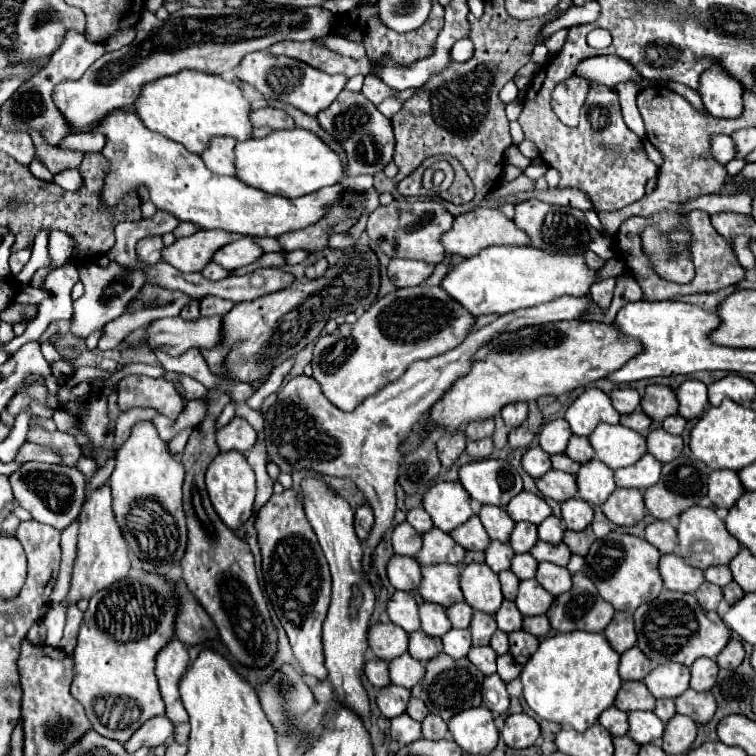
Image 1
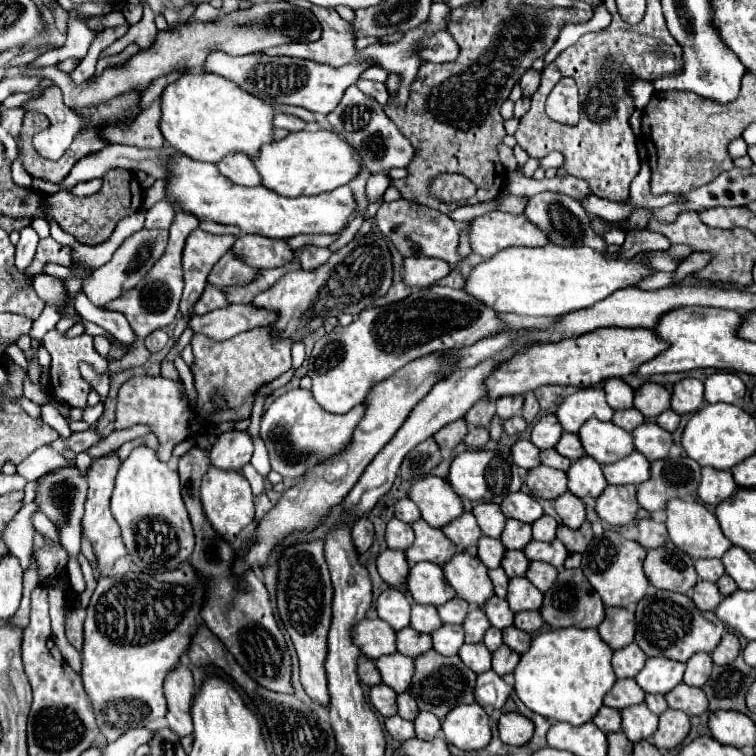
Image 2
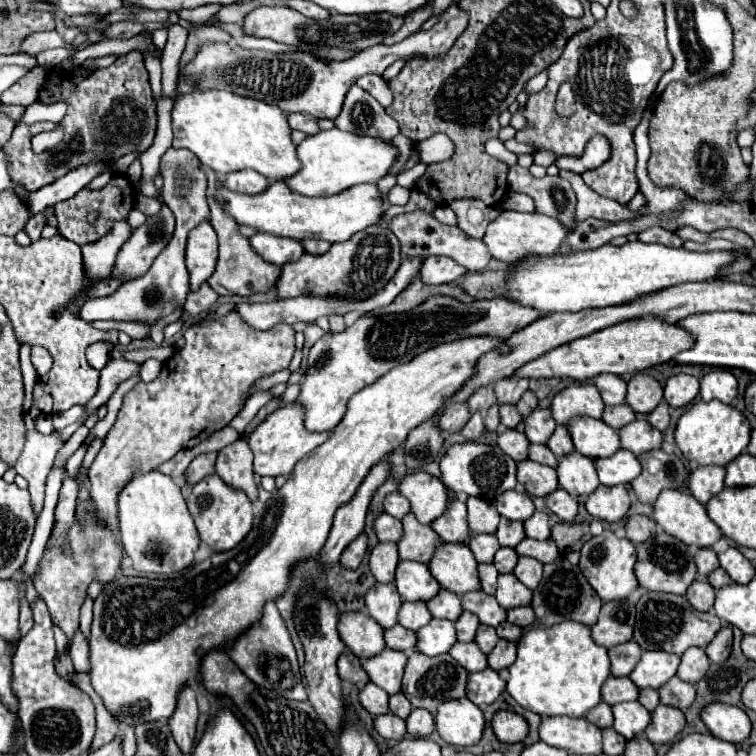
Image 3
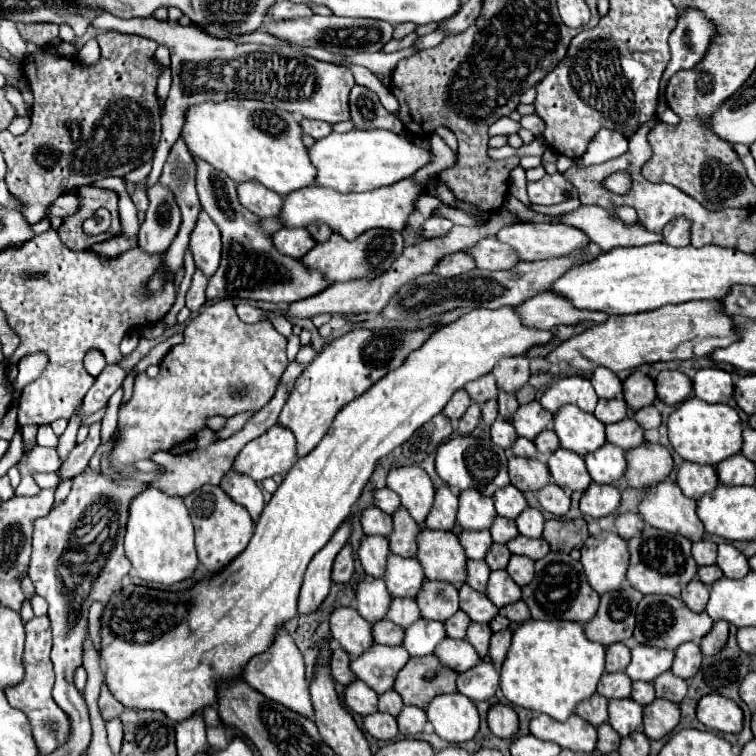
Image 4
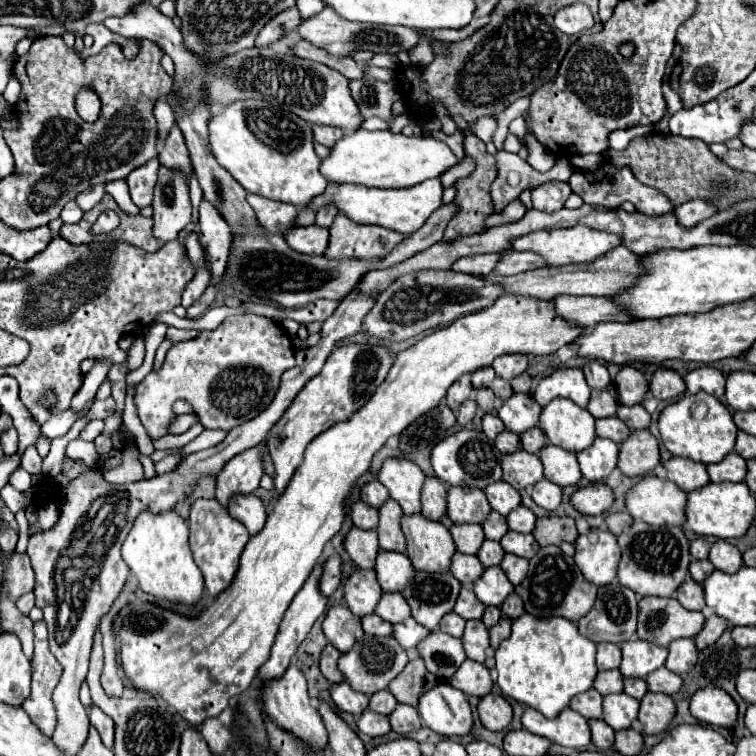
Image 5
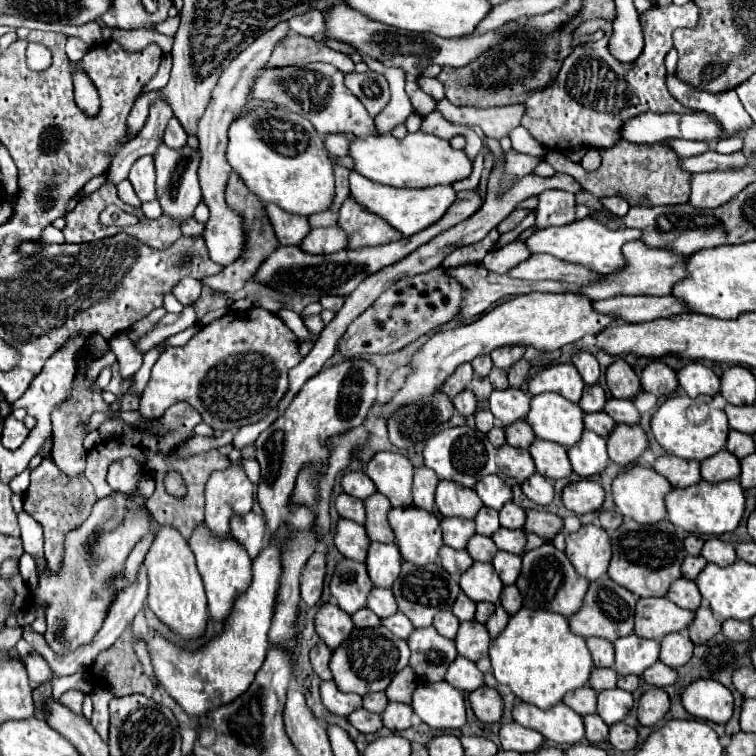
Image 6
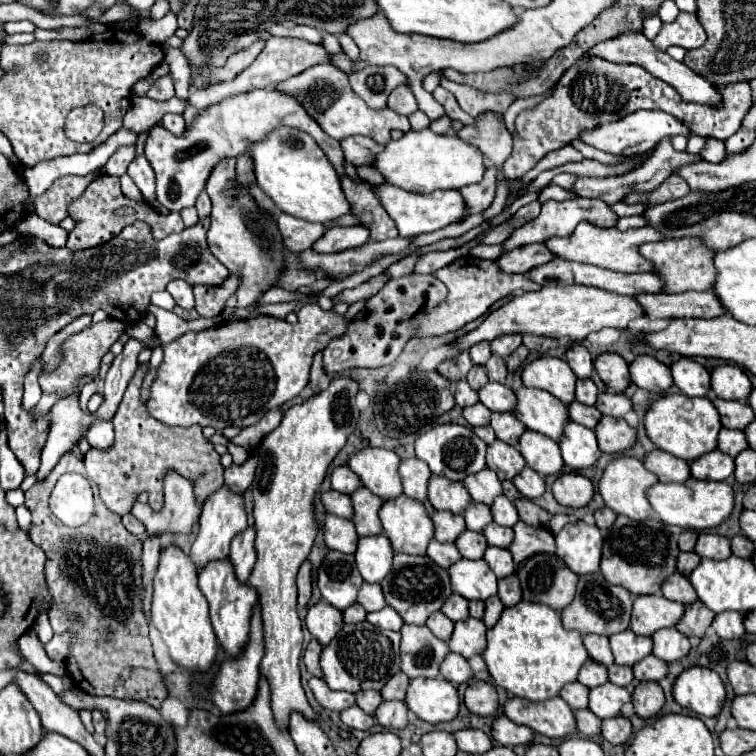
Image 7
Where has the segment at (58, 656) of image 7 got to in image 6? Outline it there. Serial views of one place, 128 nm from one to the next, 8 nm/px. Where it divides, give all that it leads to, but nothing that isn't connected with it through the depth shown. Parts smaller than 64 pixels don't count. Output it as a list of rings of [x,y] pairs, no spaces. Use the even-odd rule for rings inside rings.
[[[114,492],[110,498],[98,500],[94,504],[92,514],[80,528],[68,532],[62,570],[56,576],[50,576],[48,570],[44,570],[40,574],[38,588],[32,592],[34,604],[38,608],[42,608],[44,602],[48,604],[44,610],[48,620],[44,638],[54,652],[72,652],[78,646],[90,642],[96,630],[100,630],[114,600],[110,580],[114,574],[124,570],[130,550],[148,532],[148,528],[150,522],[146,516],[146,500],[136,492],[136,498],[128,502],[120,492]]]

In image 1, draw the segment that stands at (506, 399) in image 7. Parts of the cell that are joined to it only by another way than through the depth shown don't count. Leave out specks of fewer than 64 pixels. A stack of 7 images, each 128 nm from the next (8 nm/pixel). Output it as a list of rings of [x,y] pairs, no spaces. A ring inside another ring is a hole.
[[[564,418],[550,420],[540,428],[540,434],[538,434],[540,448],[548,454],[562,454],[566,450],[570,436],[572,436],[572,432]]]

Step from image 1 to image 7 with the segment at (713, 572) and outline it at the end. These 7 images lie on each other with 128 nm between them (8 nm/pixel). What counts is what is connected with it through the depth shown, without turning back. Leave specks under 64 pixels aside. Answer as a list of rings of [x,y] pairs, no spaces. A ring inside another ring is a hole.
[[[684,530],[684,532],[680,534],[680,538],[678,538],[678,548],[684,550],[684,552],[692,552],[692,550],[694,550],[694,544],[696,544],[696,538],[698,538],[696,532]]]

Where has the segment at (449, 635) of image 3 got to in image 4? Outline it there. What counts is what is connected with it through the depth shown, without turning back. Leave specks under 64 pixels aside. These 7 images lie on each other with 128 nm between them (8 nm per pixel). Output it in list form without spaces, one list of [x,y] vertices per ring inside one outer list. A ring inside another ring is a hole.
[[[416,620],[416,624],[410,624],[404,630],[404,642],[402,646],[408,650],[410,656],[428,656],[434,652],[436,644],[446,638],[444,624],[434,620]]]

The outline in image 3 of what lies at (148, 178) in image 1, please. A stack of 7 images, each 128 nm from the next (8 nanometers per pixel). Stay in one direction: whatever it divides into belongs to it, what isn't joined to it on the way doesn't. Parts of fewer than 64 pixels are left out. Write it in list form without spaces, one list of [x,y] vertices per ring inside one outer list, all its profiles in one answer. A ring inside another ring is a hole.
[[[284,182],[270,184],[262,194],[258,196],[244,196],[238,192],[230,192],[228,188],[220,186],[218,194],[224,198],[224,202],[230,200],[224,210],[236,218],[238,224],[252,226],[260,232],[276,234],[276,236],[288,236],[296,240],[304,238],[322,238],[328,242],[344,242],[352,234],[380,224],[384,216],[384,202],[386,196],[378,190],[376,184],[360,184],[354,188],[348,188],[348,192],[340,192],[334,196],[300,196],[298,192],[292,192]]]

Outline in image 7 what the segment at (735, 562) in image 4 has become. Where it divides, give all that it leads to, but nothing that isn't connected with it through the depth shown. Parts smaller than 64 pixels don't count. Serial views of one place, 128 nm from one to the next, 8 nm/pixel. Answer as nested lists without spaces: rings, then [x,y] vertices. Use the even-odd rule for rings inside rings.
[[[700,532],[694,552],[698,552],[702,558],[712,558],[712,560],[726,560],[732,554],[728,538],[706,532]]]

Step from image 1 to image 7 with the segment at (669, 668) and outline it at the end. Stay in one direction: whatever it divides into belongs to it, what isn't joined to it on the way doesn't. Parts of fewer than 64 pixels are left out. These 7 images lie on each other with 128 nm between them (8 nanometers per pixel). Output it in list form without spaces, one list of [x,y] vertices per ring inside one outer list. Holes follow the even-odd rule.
[[[624,630],[610,636],[610,648],[616,664],[634,666],[638,660],[652,652],[652,638],[636,636],[632,630]]]

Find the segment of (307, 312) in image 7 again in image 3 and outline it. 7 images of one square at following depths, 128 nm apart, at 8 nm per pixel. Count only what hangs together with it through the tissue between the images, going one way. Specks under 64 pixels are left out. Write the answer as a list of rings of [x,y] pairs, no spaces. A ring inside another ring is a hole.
[[[212,312],[206,314],[196,324],[184,330],[184,348],[176,350],[162,366],[162,372],[154,382],[138,382],[122,402],[118,412],[116,424],[110,428],[102,450],[94,458],[88,478],[90,478],[90,496],[92,504],[96,506],[98,518],[102,524],[112,528],[116,534],[119,532],[118,492],[136,476],[136,472],[148,472],[158,468],[162,462],[170,460],[176,452],[184,448],[192,448],[208,438],[212,432],[228,426],[228,422],[242,410],[246,398],[252,394],[254,382],[258,378],[270,376],[282,368],[288,368],[292,354],[294,354],[294,330],[288,324],[276,324],[270,330],[256,330],[246,324],[240,314],[230,312],[222,318],[212,318]]]

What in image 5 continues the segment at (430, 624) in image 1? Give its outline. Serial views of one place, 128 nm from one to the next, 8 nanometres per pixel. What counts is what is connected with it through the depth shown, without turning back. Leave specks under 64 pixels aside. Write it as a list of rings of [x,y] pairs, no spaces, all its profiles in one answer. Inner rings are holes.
[[[384,592],[380,602],[376,604],[376,614],[390,624],[398,624],[410,618],[410,608],[400,592]]]

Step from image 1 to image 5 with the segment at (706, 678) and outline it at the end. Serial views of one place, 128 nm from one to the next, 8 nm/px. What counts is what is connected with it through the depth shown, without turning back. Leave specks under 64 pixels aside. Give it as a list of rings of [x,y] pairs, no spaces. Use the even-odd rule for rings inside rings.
[[[680,638],[672,640],[672,646],[668,646],[668,660],[666,668],[676,674],[686,674],[692,670],[692,666],[698,660],[698,650],[692,638]]]

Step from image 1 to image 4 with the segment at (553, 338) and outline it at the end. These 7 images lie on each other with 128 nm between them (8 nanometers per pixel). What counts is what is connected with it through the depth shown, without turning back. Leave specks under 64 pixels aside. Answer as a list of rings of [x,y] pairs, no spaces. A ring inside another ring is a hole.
[[[698,300],[656,312],[644,312],[636,316],[610,316],[604,324],[594,324],[584,332],[564,340],[548,354],[550,364],[566,362],[578,370],[594,370],[604,366],[612,372],[634,370],[642,364],[662,360],[692,360],[706,358],[716,348],[726,348],[736,342],[736,320],[722,310],[718,300]]]

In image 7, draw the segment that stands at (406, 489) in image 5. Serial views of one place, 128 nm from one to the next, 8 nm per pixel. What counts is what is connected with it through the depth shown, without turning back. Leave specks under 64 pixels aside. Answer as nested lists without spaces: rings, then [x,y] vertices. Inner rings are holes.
[[[386,448],[358,450],[350,454],[346,462],[346,466],[358,474],[362,484],[382,500],[402,494],[398,464],[400,456]]]

